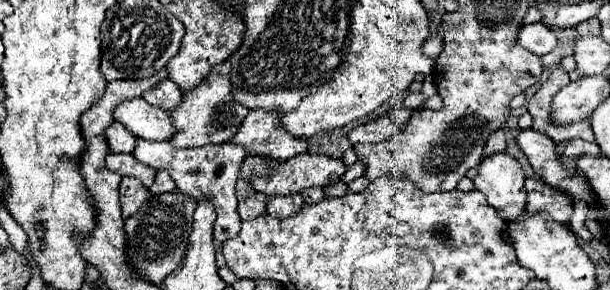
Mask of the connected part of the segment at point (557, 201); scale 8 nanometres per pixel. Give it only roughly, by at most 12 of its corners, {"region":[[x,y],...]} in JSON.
{"region":[[525,181],[527,213],[545,211],[563,225],[573,199],[545,181]]}

